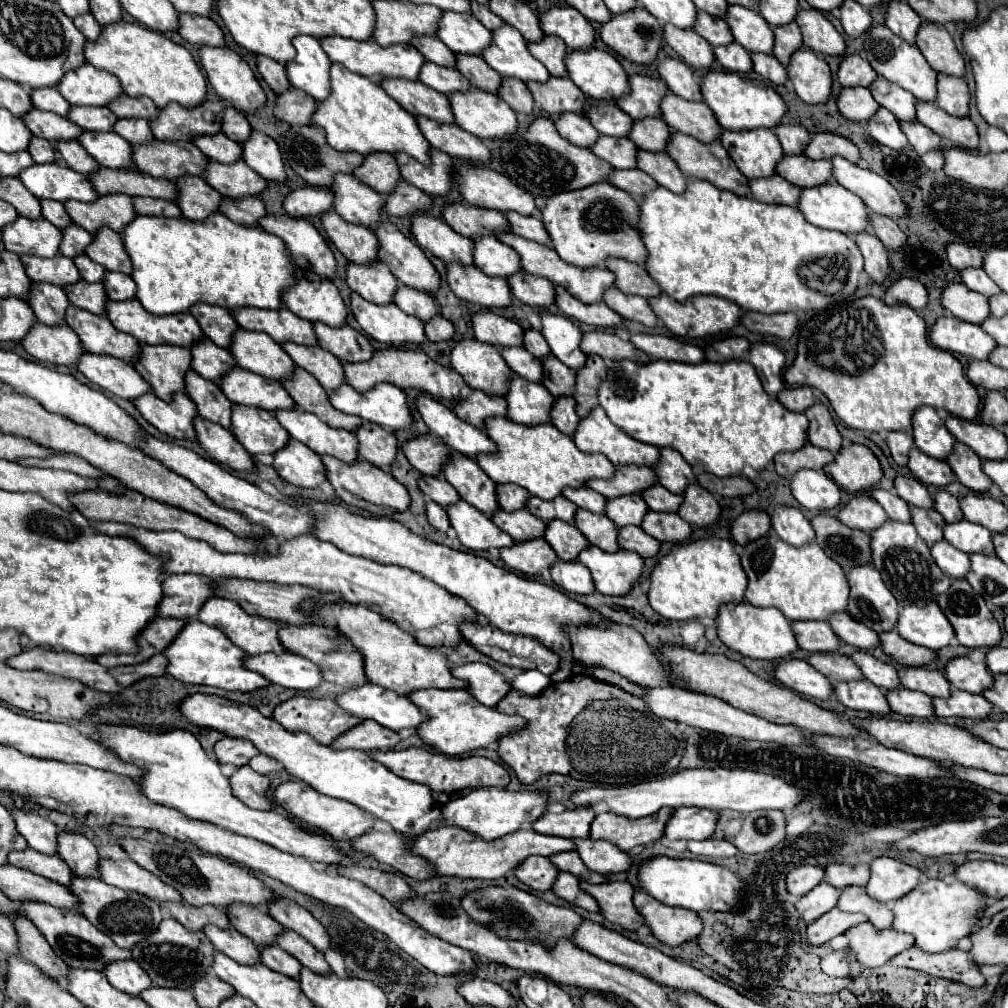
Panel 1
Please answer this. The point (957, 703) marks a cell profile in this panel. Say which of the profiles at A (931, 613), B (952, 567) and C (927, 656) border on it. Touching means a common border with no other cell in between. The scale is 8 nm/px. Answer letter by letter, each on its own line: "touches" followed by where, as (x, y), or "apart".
A: apart
B: apart
C: apart

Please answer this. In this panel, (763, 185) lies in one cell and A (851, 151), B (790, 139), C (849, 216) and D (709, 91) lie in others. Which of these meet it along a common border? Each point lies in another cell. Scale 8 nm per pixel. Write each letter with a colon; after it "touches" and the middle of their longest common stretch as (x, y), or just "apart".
A: apart
B: apart
C: touches (800, 197)
D: apart

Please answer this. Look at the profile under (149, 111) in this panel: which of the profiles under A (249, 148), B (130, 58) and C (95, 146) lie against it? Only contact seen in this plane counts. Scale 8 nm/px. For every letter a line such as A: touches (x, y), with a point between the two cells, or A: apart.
A: apart
B: touches (143, 96)
C: apart

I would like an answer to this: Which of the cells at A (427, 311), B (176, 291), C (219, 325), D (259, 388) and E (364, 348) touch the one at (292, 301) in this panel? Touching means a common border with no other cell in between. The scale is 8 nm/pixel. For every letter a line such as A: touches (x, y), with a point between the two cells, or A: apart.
A: apart
B: touches (291, 287)
C: apart
D: apart
E: touches (329, 325)

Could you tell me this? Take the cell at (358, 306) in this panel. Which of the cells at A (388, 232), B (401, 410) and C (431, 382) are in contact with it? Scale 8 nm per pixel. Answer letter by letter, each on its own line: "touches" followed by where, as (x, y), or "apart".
A: apart
B: apart
C: touches (404, 346)

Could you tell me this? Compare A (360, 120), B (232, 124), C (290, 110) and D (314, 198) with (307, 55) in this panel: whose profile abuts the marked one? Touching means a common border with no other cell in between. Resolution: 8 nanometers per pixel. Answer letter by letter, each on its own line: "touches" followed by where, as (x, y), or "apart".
A: touches (330, 83)
B: apart
C: touches (305, 92)
D: apart

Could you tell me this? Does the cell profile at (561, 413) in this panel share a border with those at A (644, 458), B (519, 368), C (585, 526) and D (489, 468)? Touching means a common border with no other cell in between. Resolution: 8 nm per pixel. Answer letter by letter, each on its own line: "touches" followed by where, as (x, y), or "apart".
A: touches (576, 428)
B: apart
C: apart
D: touches (560, 430)

